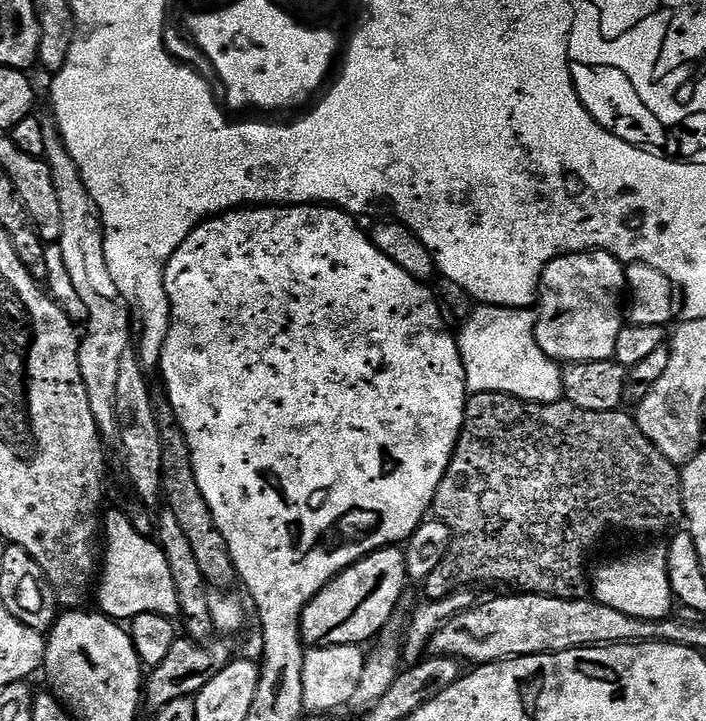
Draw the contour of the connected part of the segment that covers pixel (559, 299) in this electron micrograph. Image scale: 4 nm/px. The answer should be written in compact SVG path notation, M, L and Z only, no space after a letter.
M599 250L556 256L544 267L538 289L535 336L538 346L550 359L589 364L615 357L620 331L626 327L626 312L622 307L626 296L624 270L625 265Z

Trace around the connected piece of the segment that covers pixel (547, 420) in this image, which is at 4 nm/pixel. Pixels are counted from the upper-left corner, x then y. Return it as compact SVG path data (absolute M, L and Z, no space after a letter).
M482 392L471 393L464 406L464 425L460 436L456 440L456 448L448 463L446 474L442 482L438 482L436 497L432 500L431 511L438 519L452 531L452 541L448 547L446 558L422 582L424 596L429 600L441 600L451 592L467 589L468 584L509 584L509 589L519 590L533 596L553 596L563 600L582 600L590 592L590 568L588 572L588 551L607 534L608 528L621 528L624 532L633 532L636 536L648 536L651 532L664 532L671 524L685 519L684 515L684 482L682 472L675 464L671 464L642 434L636 425L635 415L624 413L624 410L615 412L595 412L582 410L582 406L574 406L568 400L561 399L553 404L536 404L506 393Z

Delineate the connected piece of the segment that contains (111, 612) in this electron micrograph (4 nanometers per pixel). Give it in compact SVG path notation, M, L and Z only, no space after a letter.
M110 508L102 516L102 571L95 589L100 599L99 611L117 622L130 622L138 614L179 617L178 590L174 588L166 554L152 536L143 536L134 530L127 511Z

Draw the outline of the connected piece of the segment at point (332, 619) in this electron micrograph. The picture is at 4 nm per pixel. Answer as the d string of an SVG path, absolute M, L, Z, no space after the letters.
M389 546L371 552L340 572L327 586L315 596L300 615L300 639L308 648L322 648L326 644L359 644L367 645L386 626L386 622L400 607L400 599L406 595L409 587L408 571L403 547Z

